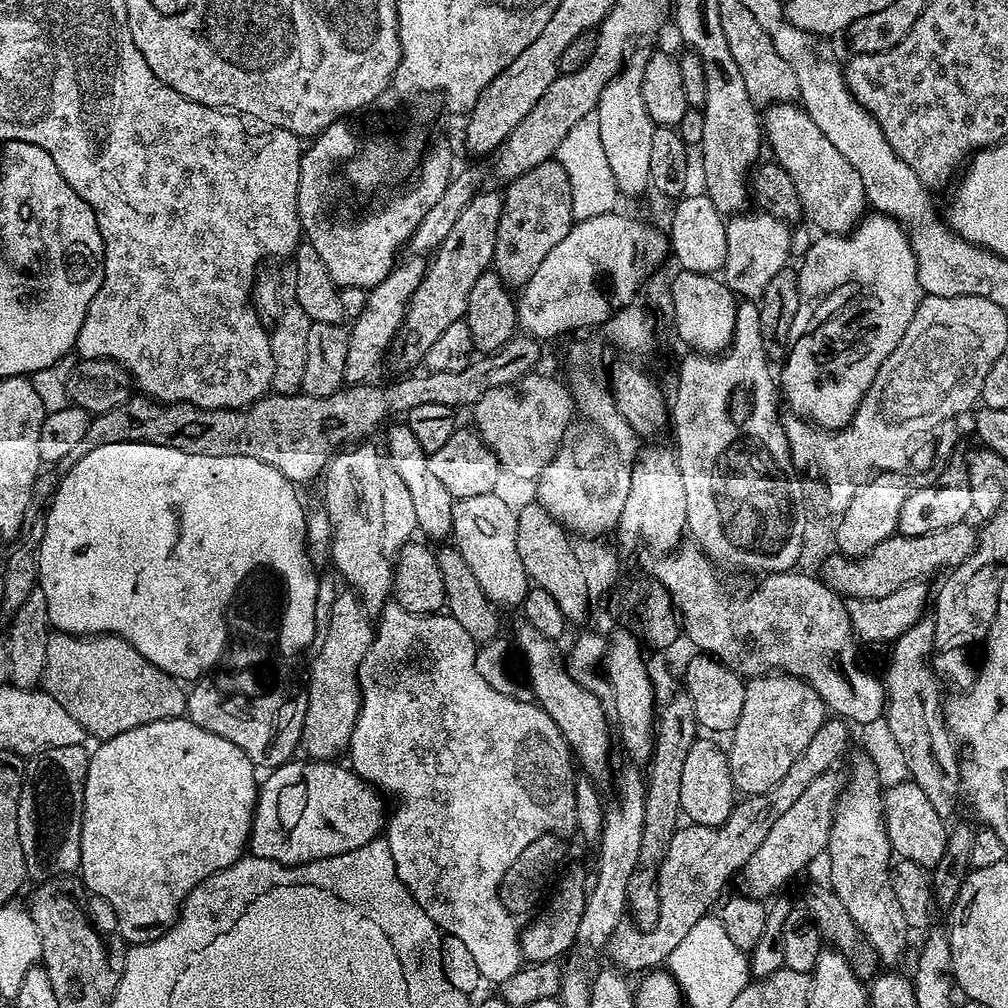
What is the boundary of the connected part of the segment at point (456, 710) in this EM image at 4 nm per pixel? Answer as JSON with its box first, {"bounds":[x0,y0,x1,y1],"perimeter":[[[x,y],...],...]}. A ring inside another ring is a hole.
{"bounds":[347,603,578,986],"perimeter":[[[398,603],[385,604],[374,624],[370,650],[360,663],[360,709],[358,722],[354,722],[352,727],[352,741],[348,743],[347,751],[352,752],[350,767],[353,772],[357,772],[366,783],[375,786],[381,793],[389,797],[392,795],[396,799],[396,805],[393,808],[391,805],[386,816],[386,839],[390,846],[390,855],[394,857],[394,870],[398,870],[398,878],[404,883],[406,890],[410,890],[414,902],[418,902],[418,906],[426,910],[430,922],[434,922],[443,935],[453,935],[471,951],[481,977],[485,981],[493,980],[496,986],[500,986],[522,966],[521,929],[512,924],[504,924],[506,913],[500,901],[500,883],[506,870],[510,870],[510,865],[514,863],[514,858],[518,858],[518,854],[522,854],[522,850],[526,850],[526,846],[530,846],[534,838],[545,834],[572,834],[577,831],[575,784],[578,772],[574,767],[572,749],[568,747],[564,732],[558,730],[554,718],[550,718],[544,708],[531,699],[519,700],[518,697],[512,696],[513,694],[494,690],[494,686],[490,686],[486,678],[478,674],[477,647],[477,641],[472,640],[464,627],[459,622],[454,622],[450,615],[410,614]]]}

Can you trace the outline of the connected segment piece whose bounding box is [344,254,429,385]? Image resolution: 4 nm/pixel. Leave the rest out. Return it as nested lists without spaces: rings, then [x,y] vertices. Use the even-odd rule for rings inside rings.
[[[410,254],[405,258],[407,259],[401,259],[392,267],[390,274],[386,274],[386,278],[382,278],[382,282],[378,282],[378,286],[367,289],[368,297],[362,307],[362,312],[351,321],[348,328],[348,349],[346,350],[346,370],[344,371],[345,385],[365,383],[370,377],[368,375],[379,366],[384,351],[386,351],[386,356],[397,339],[410,298],[414,294],[414,290],[418,290],[429,262],[427,255],[414,256]]]

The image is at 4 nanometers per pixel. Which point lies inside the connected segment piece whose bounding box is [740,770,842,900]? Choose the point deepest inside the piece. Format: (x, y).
(803, 832)

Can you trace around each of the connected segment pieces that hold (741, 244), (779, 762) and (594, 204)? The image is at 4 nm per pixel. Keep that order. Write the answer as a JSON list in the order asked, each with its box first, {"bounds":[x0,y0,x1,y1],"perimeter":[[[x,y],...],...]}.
[{"bounds":[722,210,792,302],"perimeter":[[[759,210],[733,215],[727,225],[726,262],[722,269],[722,279],[737,297],[748,302],[759,301],[770,278],[774,278],[774,274],[778,274],[778,270],[789,263],[792,236],[789,225]]]},{"bounds":[726,671,825,796],"perimeter":[[[778,671],[751,677],[746,684],[746,702],[742,702],[742,718],[730,733],[732,745],[726,748],[732,787],[737,793],[757,796],[782,782],[786,770],[798,762],[825,719],[822,698],[805,680]]]},{"bounds":[555,114,617,221],"perimeter":[[[594,114],[582,118],[582,122],[577,122],[570,134],[562,138],[555,159],[559,160],[562,170],[566,170],[566,178],[570,178],[573,221],[598,218],[598,214],[606,214],[617,207],[614,173],[610,170],[610,162],[606,162],[606,150],[602,150],[602,137],[598,135],[598,118]]]}]

